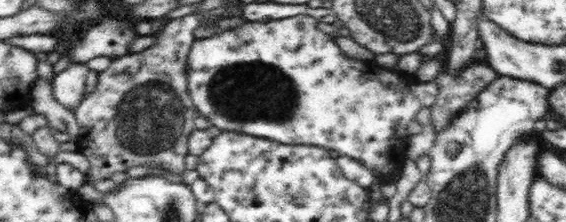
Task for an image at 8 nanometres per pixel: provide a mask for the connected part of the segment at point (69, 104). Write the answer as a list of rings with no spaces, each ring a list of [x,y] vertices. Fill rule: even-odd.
[[[70,64],[59,74],[55,74],[52,83],[52,95],[65,109],[74,111],[84,99],[89,68],[86,64]]]

